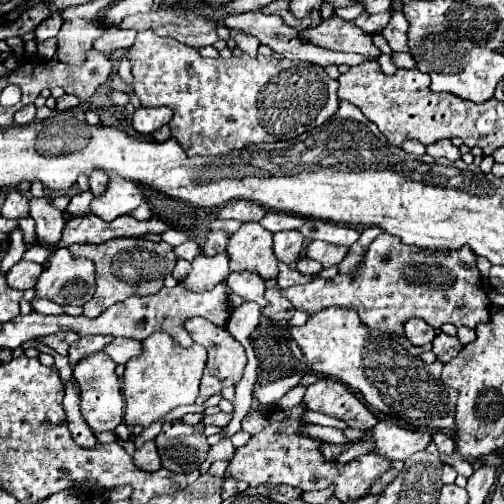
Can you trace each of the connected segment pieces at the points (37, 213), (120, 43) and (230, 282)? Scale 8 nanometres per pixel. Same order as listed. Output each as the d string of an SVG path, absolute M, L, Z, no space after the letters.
M41 197L41 199L31 199L31 217L35 219L37 243L45 247L49 253L53 253L59 245L59 237L65 225L63 213L55 209L47 197Z
M109 27L105 33L93 43L97 51L113 51L113 49L129 49L135 41L137 33L133 29L119 29L119 27Z
M241 271L241 273L231 273L227 277L227 287L243 297L245 301L255 301L259 303L261 307L265 307L265 299L263 299L263 293L265 293L265 281L257 275L257 273L251 273L251 271Z

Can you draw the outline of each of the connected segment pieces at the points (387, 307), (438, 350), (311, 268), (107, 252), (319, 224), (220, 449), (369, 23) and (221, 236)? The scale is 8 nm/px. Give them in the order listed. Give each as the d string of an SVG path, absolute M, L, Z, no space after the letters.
M381 233L369 245L357 277L337 275L333 281L315 277L307 285L285 287L281 293L293 303L295 309L309 315L327 307L353 309L359 313L359 319L365 325L383 333L403 333L403 321L411 317L419 317L435 329L439 329L443 323L475 329L479 323L487 323L491 317L491 301L485 297L475 259L475 253L471 253L467 245L455 251L443 251L441 255L437 251L405 245L399 241L399 237Z
M439 333L435 339L433 339L433 353L437 355L437 359L441 363L449 363L453 357L457 357L457 353L461 351L461 341L459 337L449 337L445 333Z
M301 257L299 261L297 261L297 269L299 269L301 273L311 273L311 275L317 275L323 267L321 267L317 261L309 259L309 257Z
M125 237L125 239L105 241L103 245L71 245L69 249L95 263L97 289L95 289L95 297L87 305L83 305L83 315L87 315L87 317L97 317L107 307L131 297L131 295L157 293L163 287L165 275L169 275L177 263L173 245L169 245L165 241L153 243L143 237L141 239Z
M307 219L303 227L297 229L303 237L307 237L309 241L313 239L321 239L333 245L343 245L343 247L351 247L357 239L359 239L359 231L355 227L345 227L345 225L333 225L327 221L311 221Z
M230 438L221 439L216 445L211 446L208 451L206 460L200 465L200 474L206 473L209 470L210 464L219 460L229 461L235 453L236 448L232 444Z
M389 9L389 11L383 11L383 13L377 13L377 15L361 13L361 15L355 19L355 23L357 23L365 33L373 33L373 31L385 27L389 19L391 19L391 9Z
M211 231L211 233L207 235L205 245L203 245L203 253L207 253L207 255L215 255L215 253L225 251L227 241L229 241L229 235L227 235L225 231Z

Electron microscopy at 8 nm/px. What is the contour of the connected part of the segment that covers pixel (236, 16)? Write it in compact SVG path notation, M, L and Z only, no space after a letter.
M257 9L255 13L225 13L221 17L221 21L227 25L227 27L237 27L237 29L243 29L245 33L251 33L255 37L259 37L259 41L267 47L271 47L273 51L281 53L283 57L287 59L301 59L301 61L307 61L307 63L315 63L315 65L321 65L321 67L327 67L327 65L359 65L359 63L365 63L369 61L369 57L363 57L359 53L341 53L341 51L331 51L331 49L323 49L323 47L315 47L313 43L305 43L297 37L297 31L289 25L285 25L285 21L281 21L279 15L267 15L263 13L263 9Z

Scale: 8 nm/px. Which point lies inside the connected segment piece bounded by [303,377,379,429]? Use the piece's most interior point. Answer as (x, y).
(328, 396)

